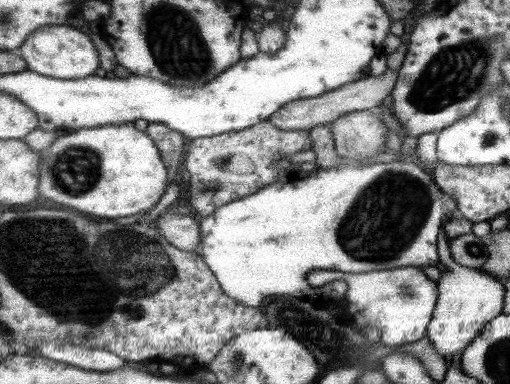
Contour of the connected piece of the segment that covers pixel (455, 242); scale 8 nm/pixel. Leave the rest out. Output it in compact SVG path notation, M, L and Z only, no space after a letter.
M472 232L455 237L450 242L453 259L468 268L483 267L489 261L489 247L485 240Z

